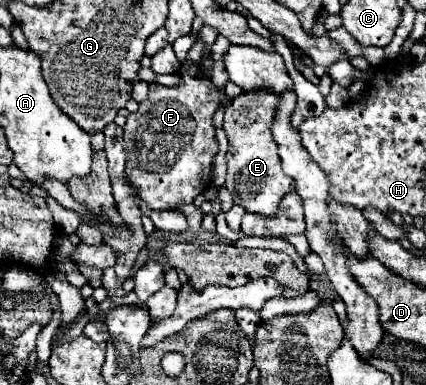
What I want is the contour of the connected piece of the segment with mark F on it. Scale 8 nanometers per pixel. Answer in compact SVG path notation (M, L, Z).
M201 71L181 73L181 85L163 87L151 83L149 97L139 103L139 111L127 117L125 153L127 177L139 187L139 199L153 211L175 209L177 205L193 203L211 185L211 167L217 153L213 113L219 105L229 105L229 97L215 89L209 77Z

